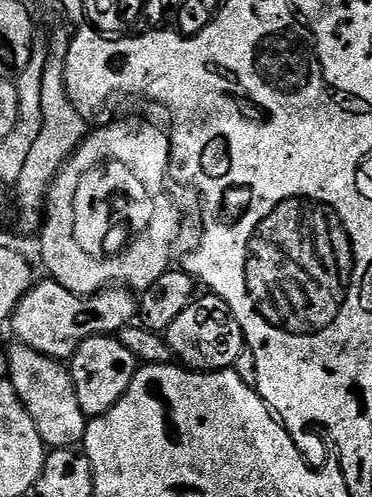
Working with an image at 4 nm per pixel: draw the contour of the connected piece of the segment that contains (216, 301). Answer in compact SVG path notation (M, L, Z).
M210 293L196 297L189 309L185 309L185 313L181 313L181 317L177 317L173 325L169 325L165 338L172 356L182 366L200 373L234 368L237 357L241 357L245 350L243 330L237 317L233 317L231 307L225 305L221 297Z

